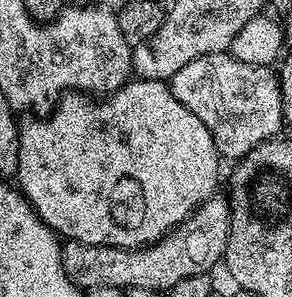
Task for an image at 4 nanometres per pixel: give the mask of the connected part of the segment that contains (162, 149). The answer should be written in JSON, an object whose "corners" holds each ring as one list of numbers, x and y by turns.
{"corners":[[138,77,132,78,121,89,111,92,109,95,102,96,101,101,96,101,94,98,88,97,83,93,67,93,63,98,55,104,53,110,42,117,28,118,28,123,25,122,19,129,19,169,17,172,18,190,22,191,24,197,29,201,29,205,39,214,39,220,46,225,49,230,55,232,56,235,62,237,64,240,72,239,78,243,88,243,89,245,101,245,102,247,125,247,128,249,134,249,136,247,142,247,149,243,155,243,159,239,163,238,168,231,174,229,181,221,185,221,191,216,191,212,198,209,204,201,212,198,216,194,215,186,219,183,219,163,221,164,221,156,219,151,215,148,215,142,213,137,209,133,209,129,205,129,205,125,201,125,200,119,194,113,192,113,186,105,181,101,177,101,177,97,173,97,170,86,164,80,161,79,140,79]]}

